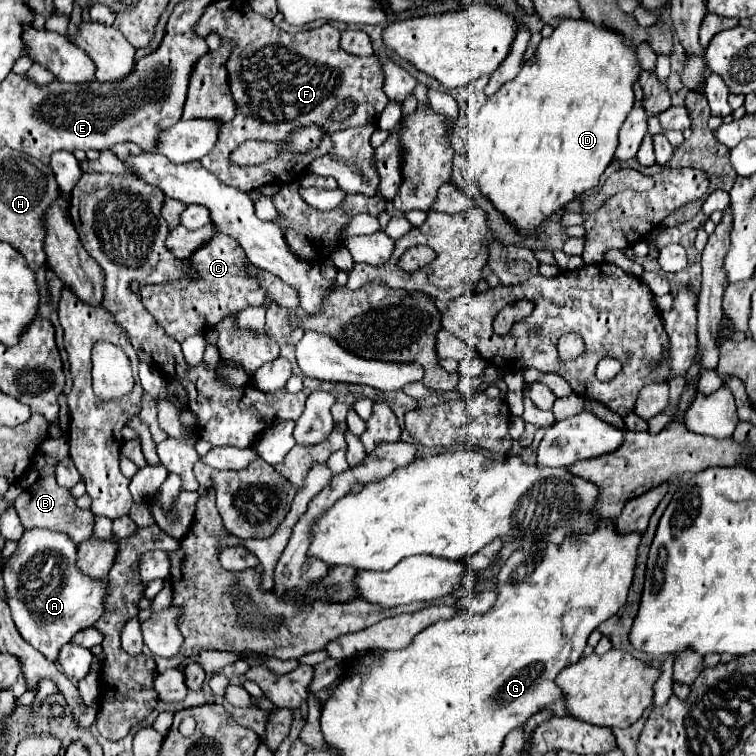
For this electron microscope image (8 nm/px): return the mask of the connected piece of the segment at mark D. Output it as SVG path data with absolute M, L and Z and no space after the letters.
M587 19L559 23L549 37L541 39L519 75L487 97L487 103L477 115L479 131L471 145L473 155L467 157L467 171L501 213L521 231L533 231L547 215L597 187L601 173L615 155L619 129L635 105L633 85L639 73L637 49L627 45L627 37L621 37L615 29L593 25Z

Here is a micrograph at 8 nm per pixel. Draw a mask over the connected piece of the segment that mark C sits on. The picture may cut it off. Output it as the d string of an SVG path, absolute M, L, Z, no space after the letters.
M215 232L207 245L193 253L191 263L195 275L191 275L189 279L173 285L147 285L141 289L145 309L177 341L183 341L197 333L205 333L205 329L215 327L227 313L265 303L263 287L259 285L259 281L255 281L255 277L247 273L251 263L247 263L243 249L234 238Z

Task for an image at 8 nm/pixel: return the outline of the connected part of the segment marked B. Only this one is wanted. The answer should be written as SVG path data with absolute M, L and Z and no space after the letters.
M41 477L39 481L35 481L27 491L23 491L17 501L13 503L21 523L25 529L35 529L35 527L43 527L49 531L63 531L67 533L75 543L83 543L93 535L93 513L87 509L79 509L75 505L75 501L71 499L69 491L59 487L55 483L55 477Z

